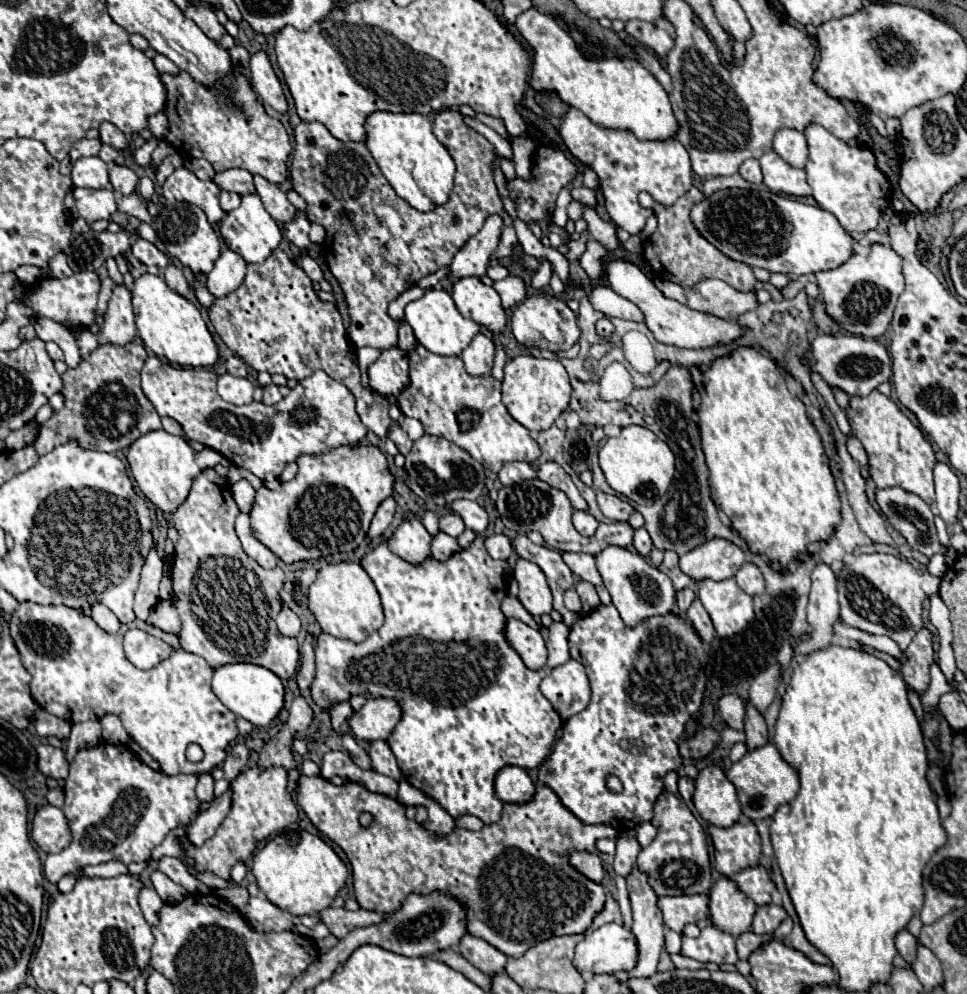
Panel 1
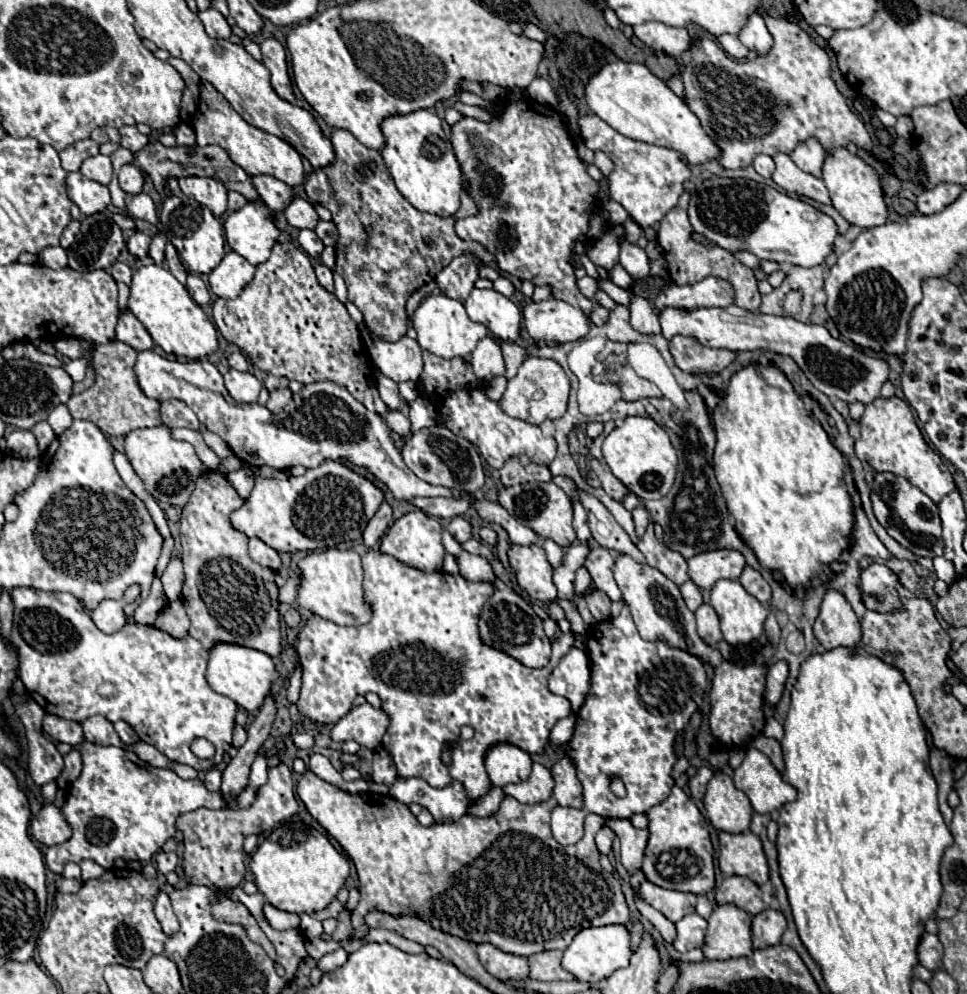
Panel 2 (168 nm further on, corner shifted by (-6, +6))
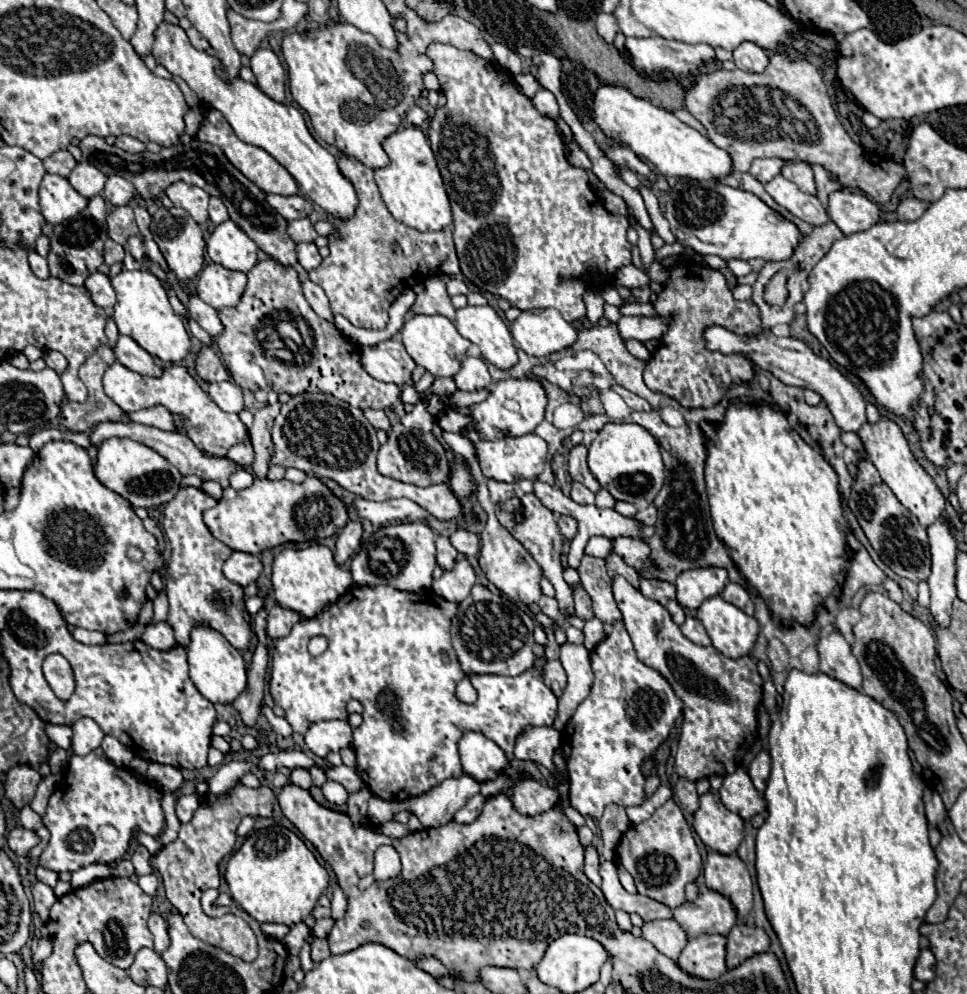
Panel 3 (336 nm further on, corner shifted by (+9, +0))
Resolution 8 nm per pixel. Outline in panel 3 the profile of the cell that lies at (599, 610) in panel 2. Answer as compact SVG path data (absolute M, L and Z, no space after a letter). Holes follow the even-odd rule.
M598 618L586 620L586 622L584 622L584 636L586 636L584 646L586 646L588 650L596 648L596 644L598 644L600 640L604 640L604 636L606 636L604 630L602 630L602 622L600 622Z

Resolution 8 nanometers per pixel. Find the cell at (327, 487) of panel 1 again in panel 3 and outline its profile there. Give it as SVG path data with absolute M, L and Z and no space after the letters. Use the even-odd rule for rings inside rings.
M308 474L306 480L300 484L288 482L288 480L270 482L270 480L256 478L252 482L252 486L248 486L244 490L226 488L224 496L218 500L216 508L210 508L204 512L204 522L210 528L210 532L214 534L214 538L224 542L232 550L260 556L286 542L312 542L312 540L322 540L322 538L334 536L340 528L346 526L348 510L346 510L346 504L342 502L342 498L338 498L332 490L328 490L326 484L322 484L320 478L316 478L312 474Z

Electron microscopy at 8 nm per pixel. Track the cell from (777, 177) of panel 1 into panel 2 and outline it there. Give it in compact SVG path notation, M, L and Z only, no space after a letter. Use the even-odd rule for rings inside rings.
M775 154L773 160L777 164L777 168L773 172L773 180L785 192L797 194L797 196L807 196L819 204L831 204L831 198L829 198L829 192L827 192L823 180L797 168L795 162L787 154Z

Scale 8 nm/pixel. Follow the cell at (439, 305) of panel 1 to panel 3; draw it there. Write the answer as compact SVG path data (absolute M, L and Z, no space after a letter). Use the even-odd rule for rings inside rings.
M414 314L414 316L410 316L404 322L404 328L400 330L400 336L402 336L402 344L404 344L406 352L412 356L412 360L418 366L426 368L428 372L432 372L434 376L440 376L440 378L444 378L444 376L452 378L460 370L462 356L466 354L466 350L472 344L470 340L466 340L458 334L454 324L446 316L440 316L440 314L434 314L434 316Z

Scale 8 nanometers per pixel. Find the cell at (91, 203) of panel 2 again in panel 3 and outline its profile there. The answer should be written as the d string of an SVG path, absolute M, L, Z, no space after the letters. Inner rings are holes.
M46 174L40 184L40 206L46 222L60 224L88 206L88 198L80 196L72 184L58 174Z

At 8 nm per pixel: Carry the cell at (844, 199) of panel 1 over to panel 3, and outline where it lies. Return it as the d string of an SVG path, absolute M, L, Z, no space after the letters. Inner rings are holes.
M838 190L828 196L830 220L848 236L868 230L880 220L880 208L862 194Z

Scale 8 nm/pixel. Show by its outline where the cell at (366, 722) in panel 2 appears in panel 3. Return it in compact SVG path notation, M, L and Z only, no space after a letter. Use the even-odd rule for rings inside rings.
M324 720L320 724L312 724L304 736L306 746L312 754L326 758L330 750L338 752L346 746L352 746L352 726L348 720Z

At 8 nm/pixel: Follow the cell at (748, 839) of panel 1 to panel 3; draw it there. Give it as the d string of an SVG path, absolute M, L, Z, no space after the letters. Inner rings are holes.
M708 852L708 860L704 866L704 882L710 890L716 890L728 896L740 918L746 918L746 914L752 910L752 880L750 880L746 864L736 854L726 856L720 852Z

